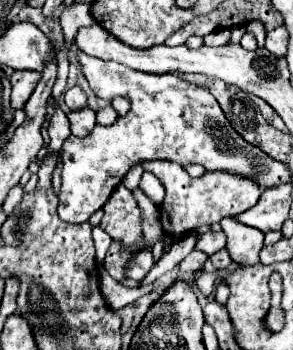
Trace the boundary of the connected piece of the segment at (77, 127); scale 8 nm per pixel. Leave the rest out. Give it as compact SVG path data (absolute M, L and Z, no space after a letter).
M82 108L76 112L68 112L68 120L74 136L88 136L96 126L96 112L90 108Z

